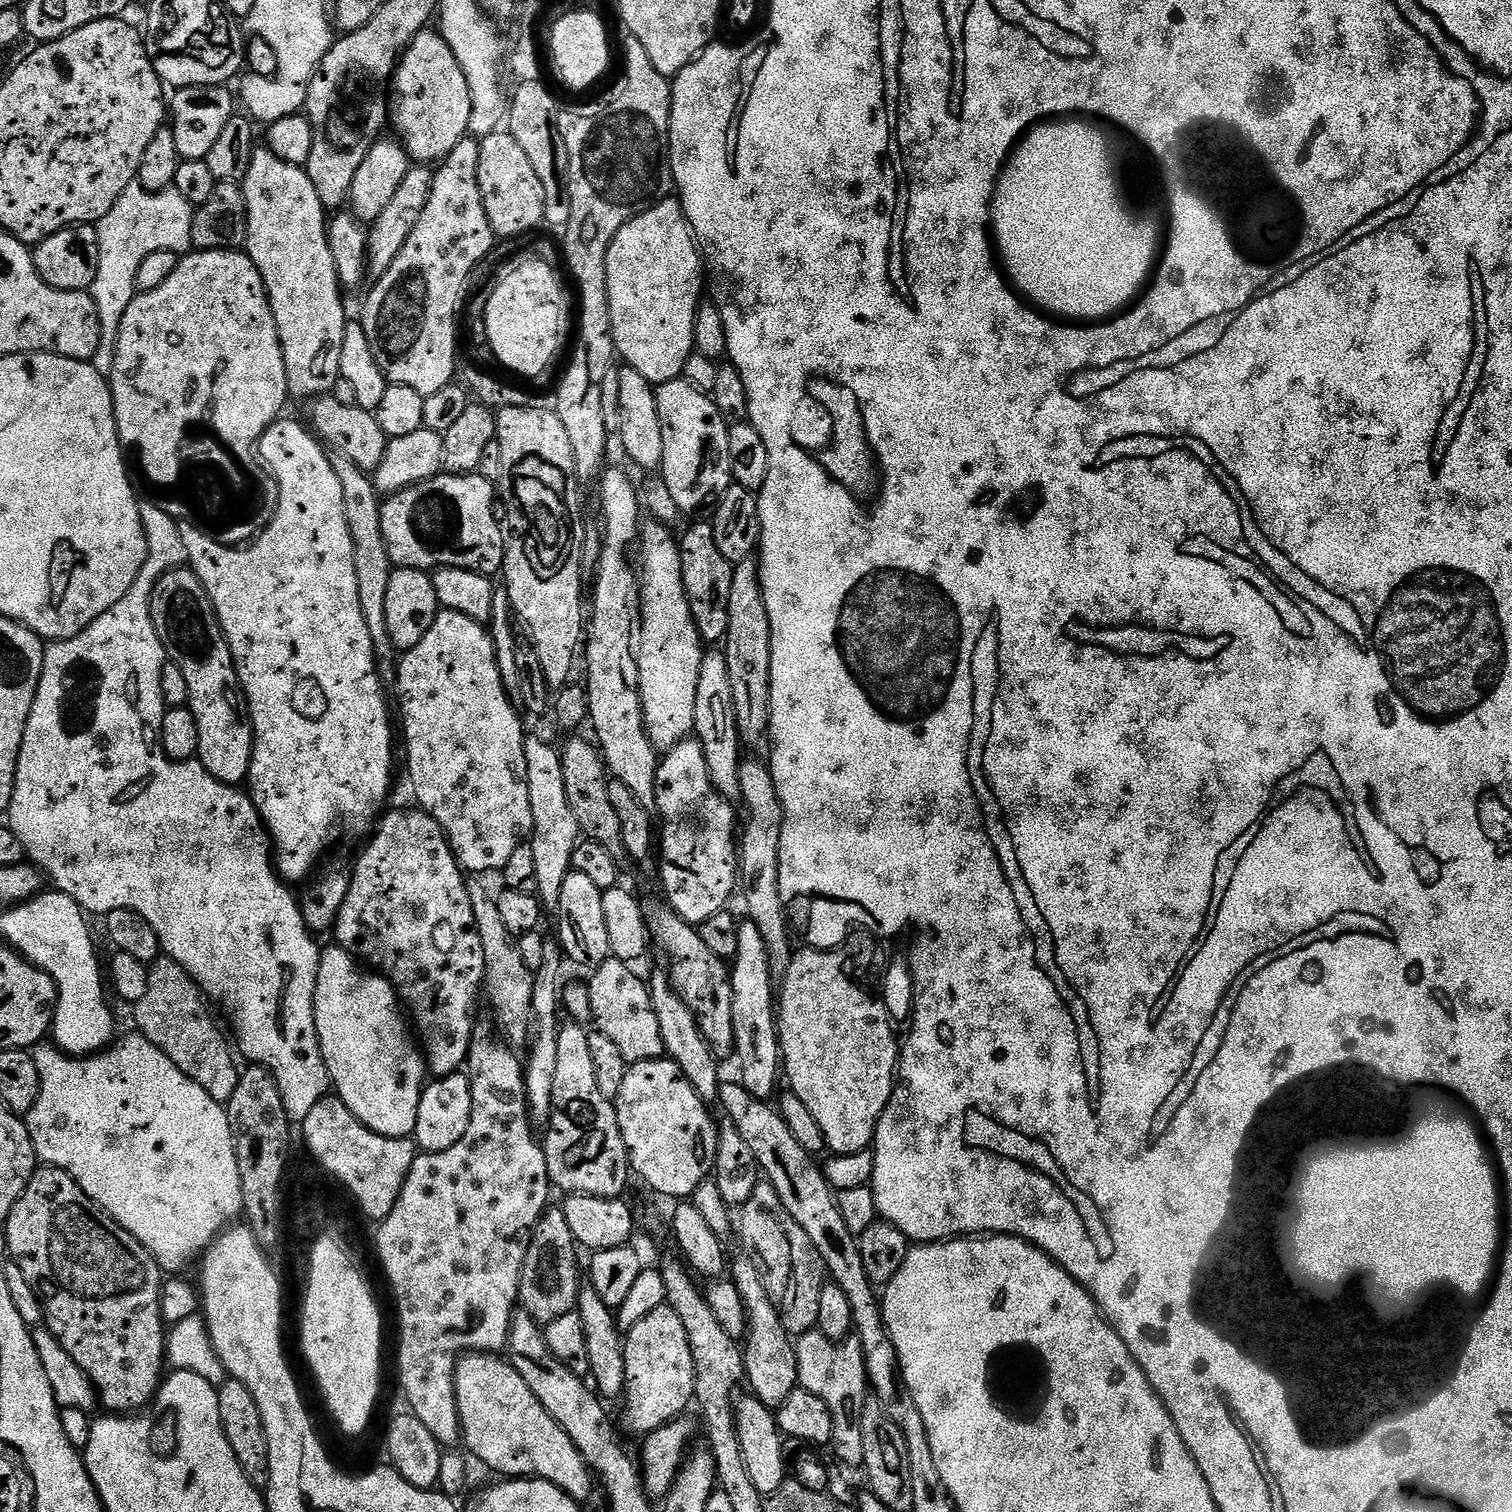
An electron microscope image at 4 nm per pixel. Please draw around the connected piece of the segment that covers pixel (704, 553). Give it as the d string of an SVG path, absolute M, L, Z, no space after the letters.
M711 523L690 525L684 533L679 533L678 543L682 558L684 593L700 639L708 646L719 645L728 634L730 586L734 579L732 573L734 565L726 558L722 558L722 553L714 542L714 530Z

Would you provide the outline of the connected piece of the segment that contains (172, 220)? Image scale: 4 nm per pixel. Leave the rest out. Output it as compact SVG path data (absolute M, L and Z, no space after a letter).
M133 182L126 186L122 198L118 198L118 202L110 206L110 214L96 221L94 227L98 234L98 274L90 291L94 306L98 306L100 341L90 362L103 376L112 375L120 323L130 302L138 295L138 266L142 266L144 259L158 250L170 250L177 254L193 251L193 211L194 205L186 202L186 198L178 194L175 186L164 192L148 192L142 185Z

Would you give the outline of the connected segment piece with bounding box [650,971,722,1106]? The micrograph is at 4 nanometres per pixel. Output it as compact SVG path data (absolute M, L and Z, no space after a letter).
M656 972L650 976L650 987L652 989L652 1005L654 1014L658 1014L658 1026L662 1026L662 1042L667 1059L673 1060L686 1074L690 1086L703 1098L705 1104L712 1106L717 1103L722 1077L720 1077L720 1068L718 1058L713 1054L712 1047L706 1042L702 1030L696 1021L696 1015L682 1002L675 988L672 987L672 981L669 973Z

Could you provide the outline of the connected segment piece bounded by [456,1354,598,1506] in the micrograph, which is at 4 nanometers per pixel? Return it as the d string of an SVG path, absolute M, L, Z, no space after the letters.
M465 1354L461 1356L456 1365L456 1401L458 1402L458 1418L460 1419L460 1435L463 1447L468 1447L490 1471L501 1472L501 1477L504 1478L535 1478L545 1480L561 1488L566 1495L574 1498L576 1503L581 1506L587 1505L587 1500L595 1492L598 1492L597 1477L592 1469L589 1468L588 1462L578 1450L578 1446L574 1446L570 1434L566 1434L566 1430L562 1426L558 1426L558 1422L554 1422L554 1418L550 1418L550 1414L546 1414L542 1402L538 1402L538 1398L534 1398L534 1394L530 1394L530 1386L526 1386L526 1382L522 1382L522 1374L518 1374L518 1370L514 1370L514 1366L507 1359L501 1358L496 1354Z

